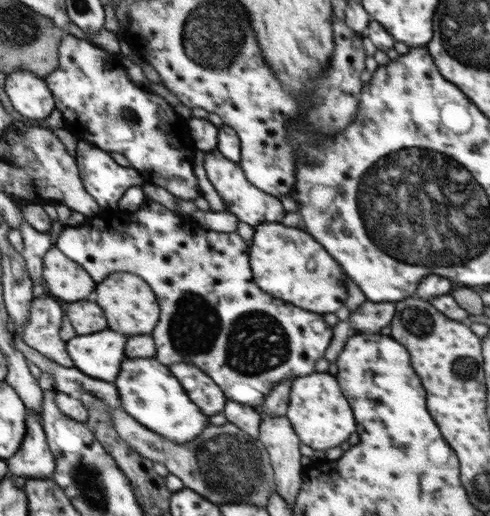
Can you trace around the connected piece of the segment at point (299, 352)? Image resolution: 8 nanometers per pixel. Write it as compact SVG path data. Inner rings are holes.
M148 198L123 227L124 232L116 236L116 244L112 240L112 246L102 248L96 244L96 224L80 224L80 228L66 226L55 246L68 258L80 263L96 284L110 273L126 272L142 278L150 286L160 306L160 317L151 332L156 346L154 357L160 364L170 367L184 362L197 366L223 390L228 400L256 409L279 382L312 374L316 362L325 358L326 348L332 341L332 328L320 314L274 298L256 285L249 263L249 245L237 231L225 233L210 230L204 236L202 229L200 234L189 232L184 230L180 214Z

